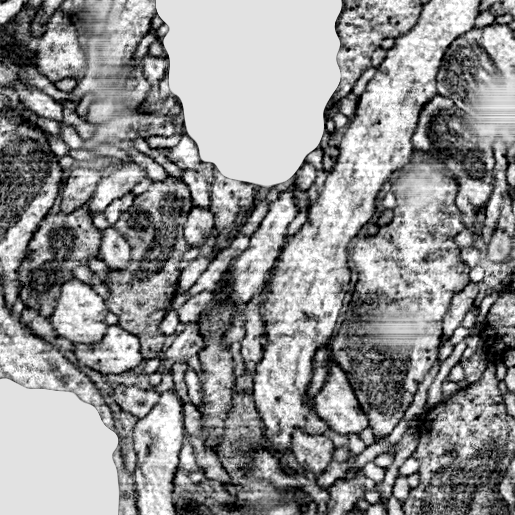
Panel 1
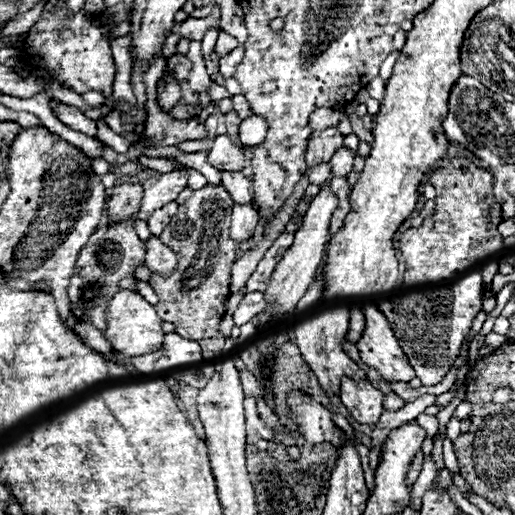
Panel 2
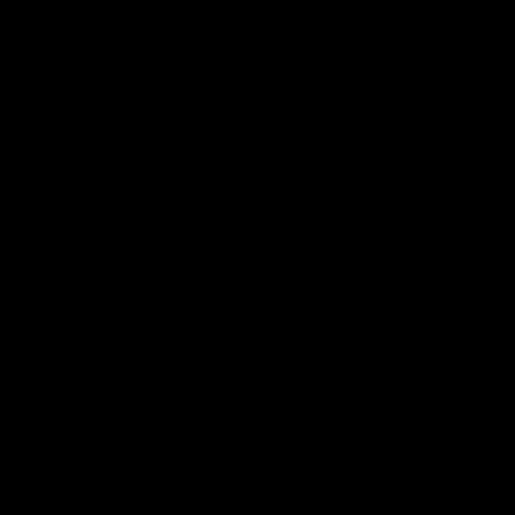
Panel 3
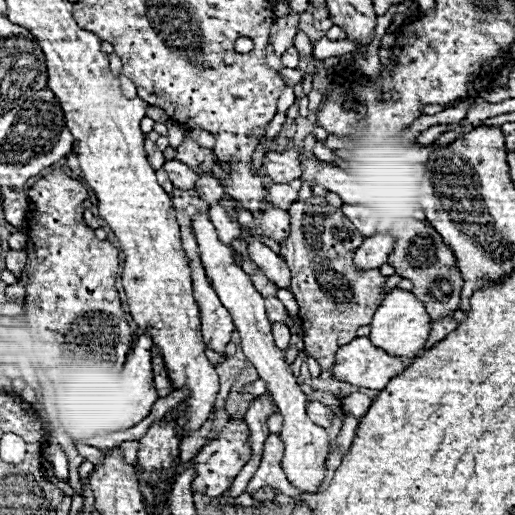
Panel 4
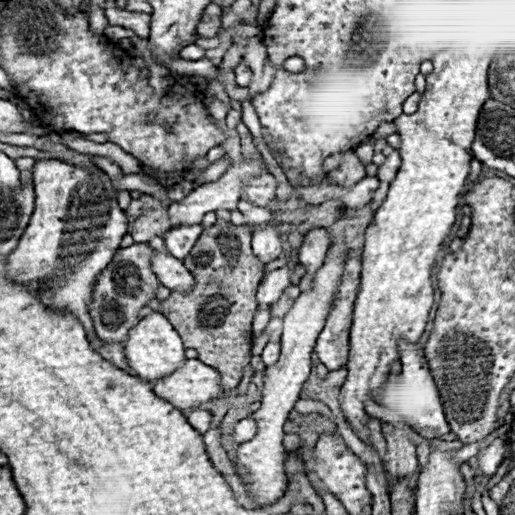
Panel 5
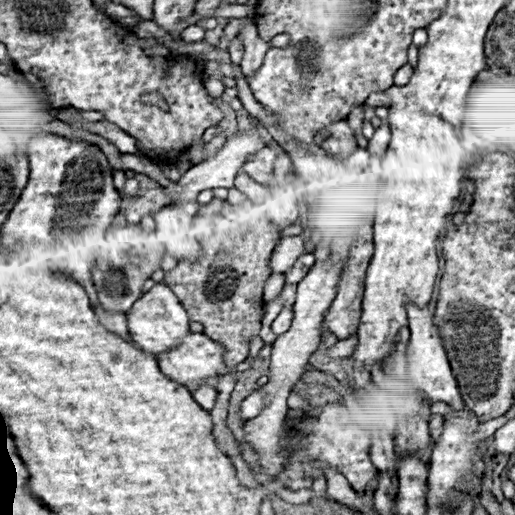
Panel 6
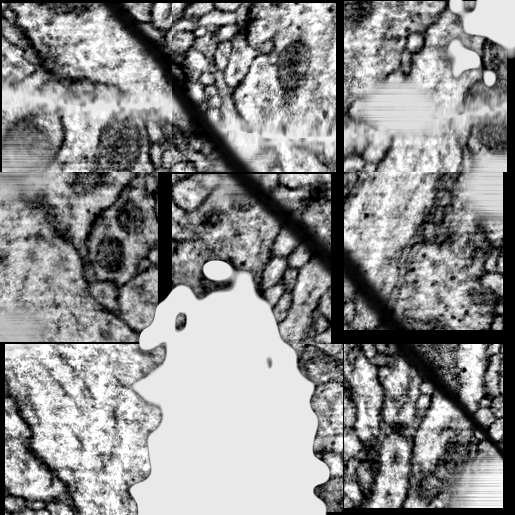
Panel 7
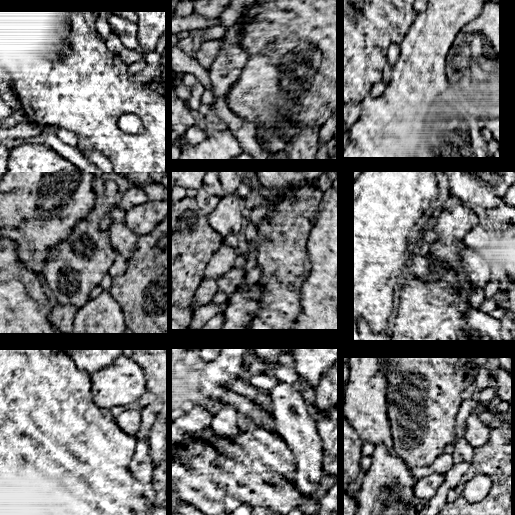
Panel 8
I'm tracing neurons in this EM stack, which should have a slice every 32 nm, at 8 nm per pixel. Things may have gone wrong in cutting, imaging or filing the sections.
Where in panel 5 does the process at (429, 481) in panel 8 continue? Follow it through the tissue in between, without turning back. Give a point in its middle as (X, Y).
(491, 457)

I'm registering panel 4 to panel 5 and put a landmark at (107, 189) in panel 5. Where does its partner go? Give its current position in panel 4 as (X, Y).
(432, 161)

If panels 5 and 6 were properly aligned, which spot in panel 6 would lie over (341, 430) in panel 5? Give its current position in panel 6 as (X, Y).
(346, 402)

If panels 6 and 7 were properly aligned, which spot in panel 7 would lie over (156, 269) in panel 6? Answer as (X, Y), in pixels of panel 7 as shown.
(153, 249)

